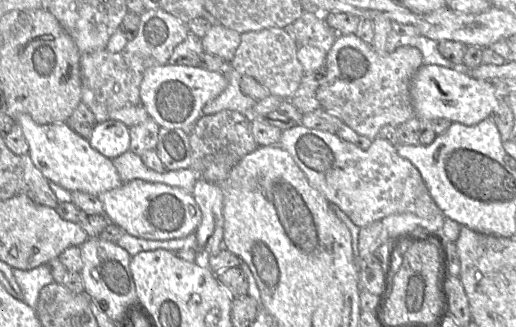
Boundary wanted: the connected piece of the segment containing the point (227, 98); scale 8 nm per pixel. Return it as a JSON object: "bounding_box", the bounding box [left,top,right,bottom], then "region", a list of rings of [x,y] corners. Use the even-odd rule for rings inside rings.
{"bounding_box":[202,69,256,121],"region":[[[232,69],[227,75],[227,87],[204,106],[202,115],[211,115],[222,110],[234,110],[246,115],[252,121],[256,101],[241,91],[241,78],[242,75]]]}

